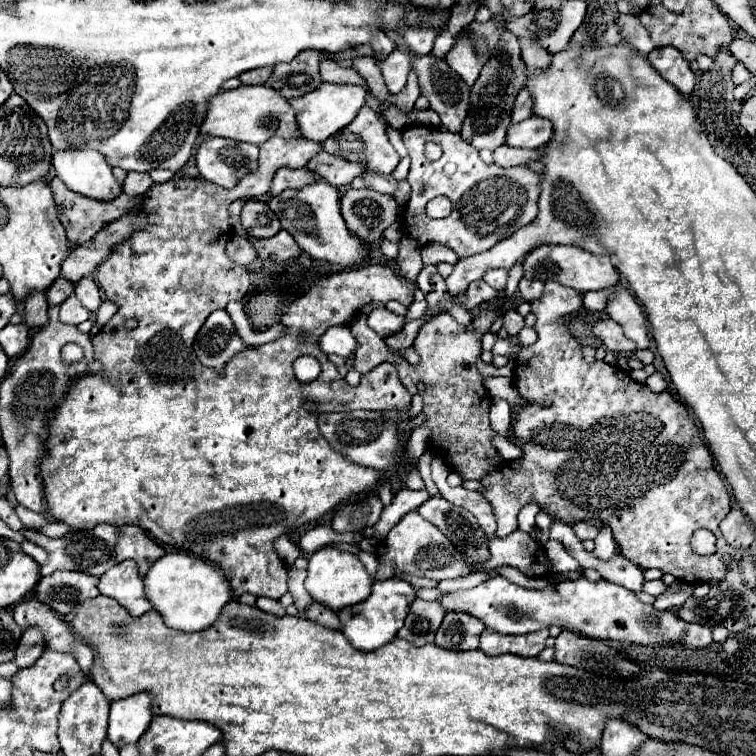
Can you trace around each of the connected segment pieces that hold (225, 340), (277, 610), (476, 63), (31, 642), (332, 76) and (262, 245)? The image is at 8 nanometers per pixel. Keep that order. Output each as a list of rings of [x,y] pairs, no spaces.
[[[215,310],[209,314],[199,330],[199,342],[195,338],[195,354],[203,366],[223,370],[225,364],[247,344],[235,334],[235,326],[225,310]]]
[[[259,598],[257,600],[257,606],[265,612],[271,612],[271,614],[277,614],[277,616],[283,616],[285,614],[285,608],[281,606],[279,600],[273,600],[273,598]]]
[[[453,44],[447,52],[447,64],[465,80],[467,86],[473,86],[477,80],[487,56],[475,56],[475,48],[471,44]]]
[[[29,628],[21,636],[21,642],[17,646],[17,654],[15,654],[13,662],[19,668],[29,668],[37,662],[41,652],[43,652],[43,632],[39,628]]]
[[[323,60],[321,62],[321,80],[323,82],[335,82],[335,84],[365,86],[365,80],[353,68],[343,68],[335,60]]]
[[[281,230],[271,238],[249,238],[249,240],[257,248],[257,254],[261,260],[271,258],[275,262],[285,262],[299,254],[299,246],[295,244],[293,236],[285,230]]]

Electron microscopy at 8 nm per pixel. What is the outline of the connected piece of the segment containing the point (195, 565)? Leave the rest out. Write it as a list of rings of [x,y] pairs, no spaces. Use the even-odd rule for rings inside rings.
[[[171,552],[161,556],[149,568],[147,576],[143,578],[143,584],[145,594],[153,604],[153,610],[163,616],[163,622],[169,628],[181,632],[209,628],[217,620],[221,608],[231,600],[231,586],[227,584],[227,578],[219,570],[219,566],[183,552]]]

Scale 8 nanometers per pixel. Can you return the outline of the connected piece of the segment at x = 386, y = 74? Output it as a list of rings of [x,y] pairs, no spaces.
[[[395,50],[387,56],[387,60],[379,62],[379,68],[381,68],[381,74],[383,74],[383,80],[387,84],[387,90],[391,94],[399,94],[403,88],[405,88],[405,82],[407,82],[407,74],[411,70],[411,56],[407,52],[401,52],[401,50]]]

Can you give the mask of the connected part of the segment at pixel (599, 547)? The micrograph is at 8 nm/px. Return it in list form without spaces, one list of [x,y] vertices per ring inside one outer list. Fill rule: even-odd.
[[[601,526],[597,538],[595,538],[595,554],[601,560],[609,560],[611,556],[617,554],[617,544],[613,540],[613,532],[607,526]]]

